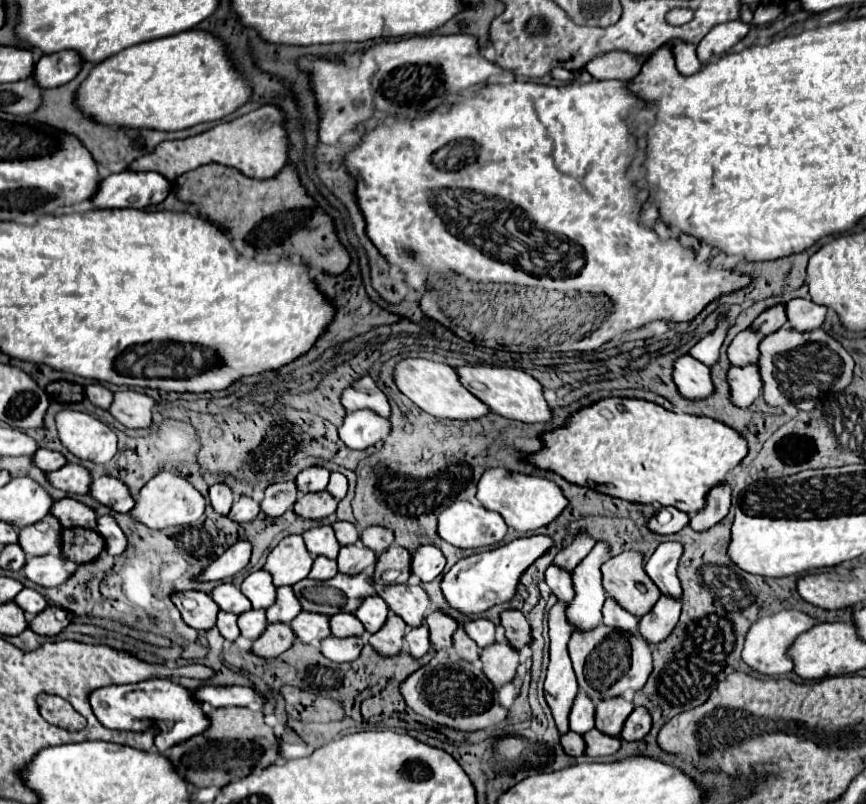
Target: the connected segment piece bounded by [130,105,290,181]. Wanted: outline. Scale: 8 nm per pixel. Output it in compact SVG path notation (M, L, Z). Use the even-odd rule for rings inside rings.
M264 105L234 121L220 123L200 135L180 141L164 141L154 149L154 153L134 161L130 169L156 171L164 175L168 181L172 181L182 173L196 169L200 165L220 163L240 169L248 177L266 179L266 177L274 177L284 167L284 163L288 161L288 151L290 151L290 141L288 141L288 131L284 127L284 111L278 105Z

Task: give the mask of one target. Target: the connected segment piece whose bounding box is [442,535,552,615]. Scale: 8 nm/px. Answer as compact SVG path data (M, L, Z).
M532 535L532 537L522 537L514 539L508 545L488 549L470 557L460 559L448 573L444 573L442 579L442 591L450 607L470 615L470 613L482 613L490 609L492 605L504 603L514 597L516 583L520 575L552 545L552 539L546 535Z

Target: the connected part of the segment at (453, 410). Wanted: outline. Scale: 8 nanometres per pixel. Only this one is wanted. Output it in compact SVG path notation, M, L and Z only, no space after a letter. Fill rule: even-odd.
M404 359L394 369L394 381L412 403L440 419L478 419L486 413L492 413L486 405L482 405L482 401L478 401L478 397L468 393L468 389L458 381L456 369L446 363L428 359Z

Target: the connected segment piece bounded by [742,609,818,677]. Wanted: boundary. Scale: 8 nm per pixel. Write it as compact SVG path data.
M780 611L768 617L760 617L748 631L746 635L746 643L744 643L744 651L742 651L742 659L754 667L756 671L764 673L764 675L784 675L792 671L792 657L788 655L790 645L794 645L794 637L810 631L814 625L818 625L818 619L810 617L804 611Z

